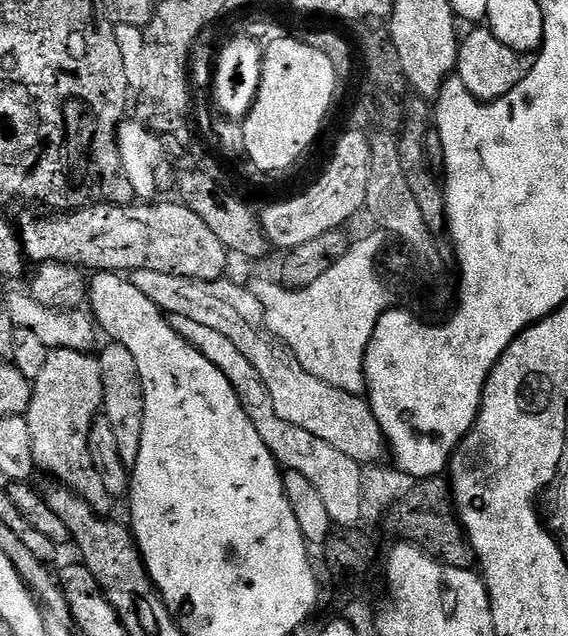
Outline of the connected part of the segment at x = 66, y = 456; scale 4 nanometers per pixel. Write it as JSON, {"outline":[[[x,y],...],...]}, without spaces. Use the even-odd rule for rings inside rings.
{"outline":[[[54,349],[51,350],[46,359],[46,363],[42,367],[42,371],[38,371],[38,375],[32,381],[32,398],[28,404],[27,419],[28,427],[30,429],[30,447],[34,451],[34,459],[37,466],[41,470],[52,476],[59,484],[65,485],[67,489],[73,489],[79,497],[84,499],[90,505],[92,510],[101,515],[111,514],[112,505],[114,505],[114,498],[106,491],[106,486],[102,483],[102,478],[99,477],[98,471],[94,471],[94,459],[90,455],[90,427],[94,418],[101,416],[104,407],[104,372],[100,369],[100,362],[92,353],[79,353],[78,351],[70,351],[69,349]]]}

